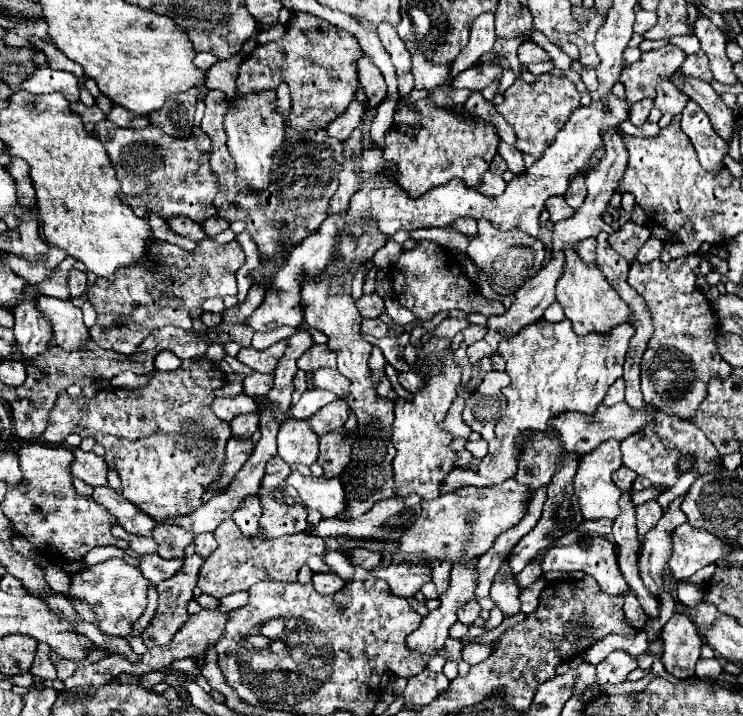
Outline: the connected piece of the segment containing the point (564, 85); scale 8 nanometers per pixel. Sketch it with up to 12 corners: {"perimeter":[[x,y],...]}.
{"perimeter":[[567,78],[517,80],[497,110],[539,160],[581,94]]}

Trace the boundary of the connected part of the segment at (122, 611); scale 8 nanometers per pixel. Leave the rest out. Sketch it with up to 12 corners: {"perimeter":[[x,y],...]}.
{"perimeter":[[111,558],[71,576],[97,628],[129,636],[151,582]]}

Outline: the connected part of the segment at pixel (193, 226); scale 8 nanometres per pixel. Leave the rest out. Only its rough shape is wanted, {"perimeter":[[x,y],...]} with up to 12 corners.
{"perimeter":[[171,216],[169,228],[193,242],[207,238],[201,224],[187,216]]}

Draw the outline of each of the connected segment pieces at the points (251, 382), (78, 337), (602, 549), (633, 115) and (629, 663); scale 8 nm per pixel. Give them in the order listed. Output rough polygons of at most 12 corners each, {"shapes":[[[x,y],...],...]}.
{"shapes":[[[273,374],[245,378],[243,392],[253,398],[267,396]],[[39,296],[57,346],[85,346],[89,330],[71,300]],[[585,536],[551,548],[541,570],[591,574],[603,592],[627,594],[615,544]],[[653,100],[635,102],[629,110],[629,120],[635,126],[647,120]],[[627,652],[597,664],[597,684],[623,684],[637,668]]]}

